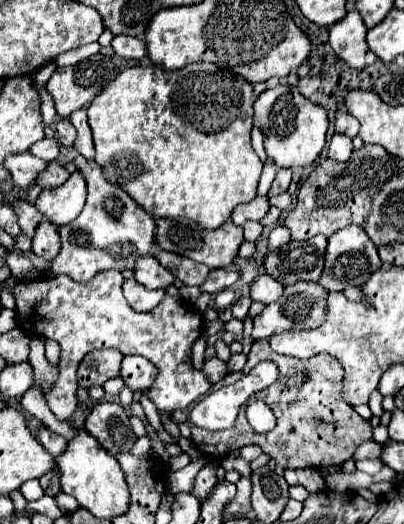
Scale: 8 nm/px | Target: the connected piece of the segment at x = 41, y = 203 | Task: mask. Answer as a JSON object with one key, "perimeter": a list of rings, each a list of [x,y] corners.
{"perimeter":[[[75,171],[63,185],[55,189],[43,189],[35,201],[35,207],[45,215],[45,219],[61,227],[71,223],[83,211],[85,197],[87,197],[85,179],[79,171]]]}

